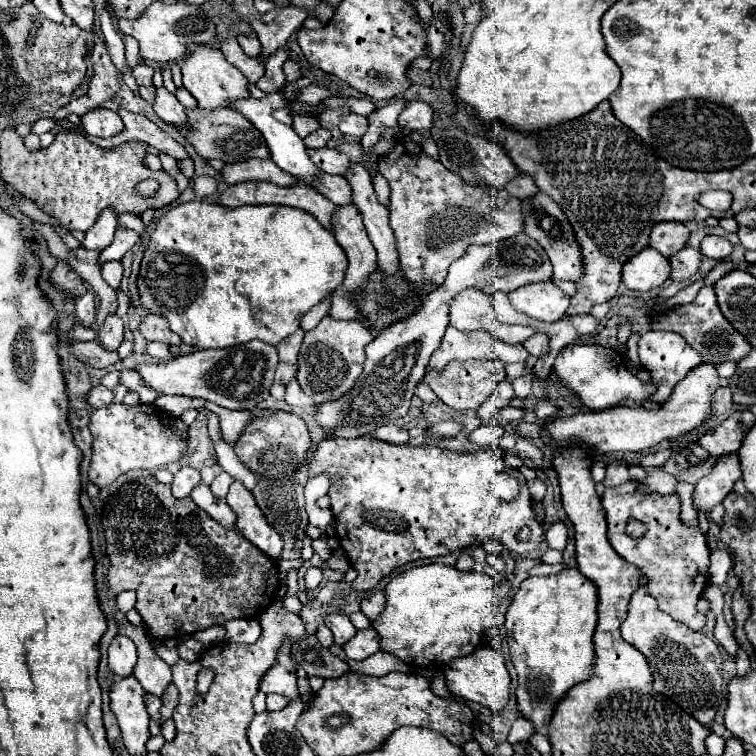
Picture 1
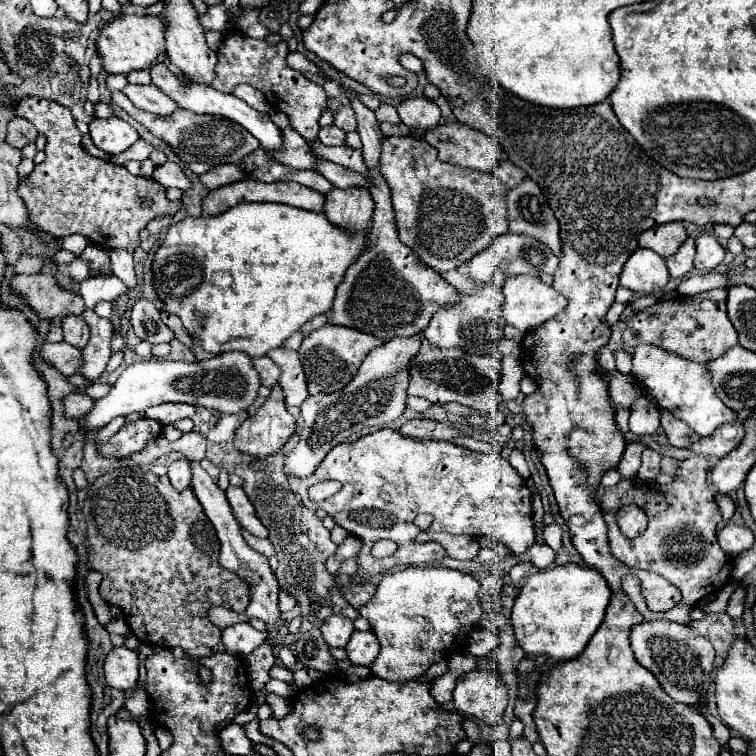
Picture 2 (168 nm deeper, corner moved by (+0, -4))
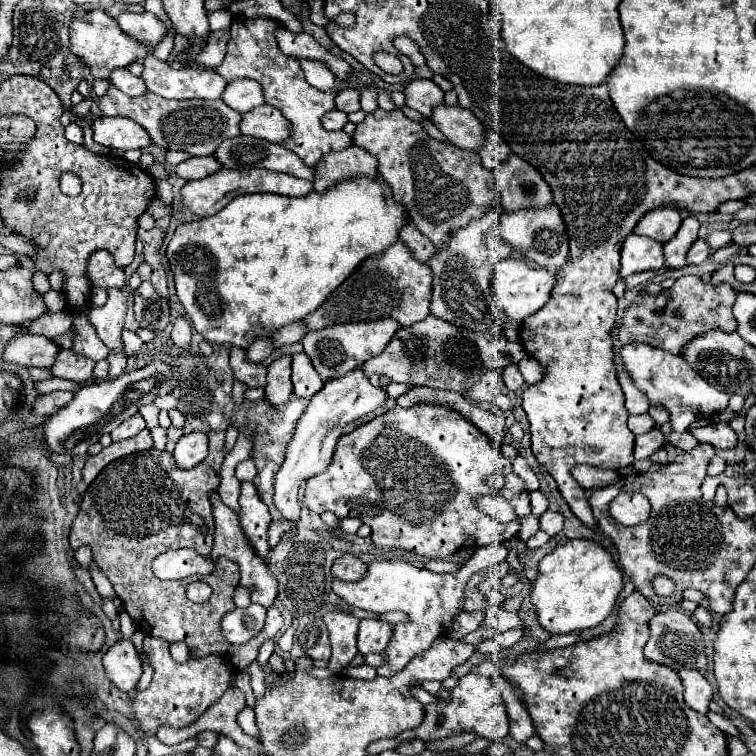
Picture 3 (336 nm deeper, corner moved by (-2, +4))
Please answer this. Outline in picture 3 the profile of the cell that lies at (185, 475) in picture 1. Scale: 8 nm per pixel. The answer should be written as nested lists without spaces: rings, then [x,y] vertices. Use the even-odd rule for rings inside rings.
[[[189,433],[177,441],[173,455],[181,469],[191,469],[193,465],[201,463],[207,457],[207,449],[209,449],[207,433]]]

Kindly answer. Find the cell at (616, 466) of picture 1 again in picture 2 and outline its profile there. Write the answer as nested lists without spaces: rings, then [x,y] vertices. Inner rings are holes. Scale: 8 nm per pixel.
[[[631,441],[627,443],[625,447],[625,453],[617,465],[617,473],[625,479],[629,477],[635,477],[637,469],[641,467],[641,451],[643,451],[643,445],[639,441]]]

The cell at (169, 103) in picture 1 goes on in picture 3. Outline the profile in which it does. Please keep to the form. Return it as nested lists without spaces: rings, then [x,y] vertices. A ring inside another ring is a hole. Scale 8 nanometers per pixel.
[[[113,69],[111,71],[111,83],[121,89],[125,95],[133,95],[133,97],[139,97],[143,95],[147,89],[145,89],[145,83],[141,81],[141,77],[135,77],[131,75],[127,69]]]

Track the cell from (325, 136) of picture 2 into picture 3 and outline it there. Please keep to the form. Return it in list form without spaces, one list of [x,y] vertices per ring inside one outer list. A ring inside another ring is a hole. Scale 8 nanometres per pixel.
[[[331,109],[329,113],[325,113],[325,115],[321,117],[321,123],[323,123],[323,127],[329,129],[329,131],[339,131],[339,129],[343,129],[343,125],[347,123],[347,115],[345,115],[343,111],[339,111],[339,109]]]

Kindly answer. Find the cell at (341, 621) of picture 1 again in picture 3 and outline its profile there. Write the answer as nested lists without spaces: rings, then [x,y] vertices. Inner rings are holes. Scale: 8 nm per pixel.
[[[331,611],[323,617],[327,629],[329,629],[329,641],[331,641],[331,658],[328,669],[345,669],[351,659],[359,653],[357,651],[357,629],[359,619],[345,611]]]

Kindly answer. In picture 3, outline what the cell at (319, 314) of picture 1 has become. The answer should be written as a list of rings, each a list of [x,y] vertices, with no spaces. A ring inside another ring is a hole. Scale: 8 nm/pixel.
[[[265,337],[265,339],[257,339],[247,351],[245,351],[245,359],[249,361],[249,363],[261,363],[261,361],[265,361],[269,355],[271,355],[271,351],[273,351],[273,345],[271,345],[271,341]]]

